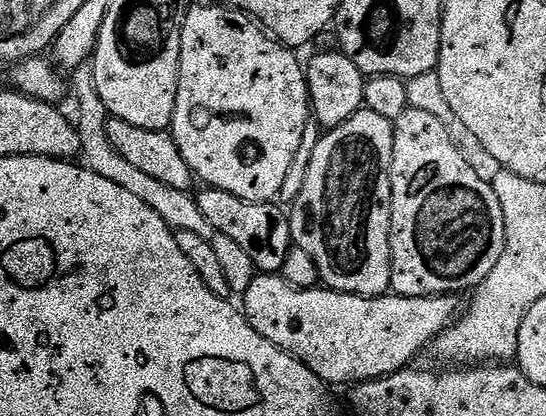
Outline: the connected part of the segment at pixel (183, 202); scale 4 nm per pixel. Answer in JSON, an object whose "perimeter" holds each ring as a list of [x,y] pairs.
{"perimeter":[[[87,63],[80,66],[79,69],[70,74],[69,81],[72,94],[73,91],[75,93],[79,113],[75,117],[75,126],[79,133],[80,141],[80,153],[77,158],[78,166],[87,169],[88,172],[98,174],[99,177],[106,178],[107,181],[114,182],[121,189],[126,189],[127,193],[134,194],[144,204],[155,209],[159,213],[159,217],[163,217],[165,223],[174,231],[198,233],[204,239],[212,240],[215,234],[213,226],[203,217],[203,213],[199,212],[196,198],[190,192],[174,189],[169,185],[165,185],[163,181],[158,181],[155,177],[150,177],[147,173],[140,172],[135,165],[124,160],[116,152],[115,147],[111,145],[106,131],[109,114],[98,95],[98,91],[95,89],[92,66]]]}

